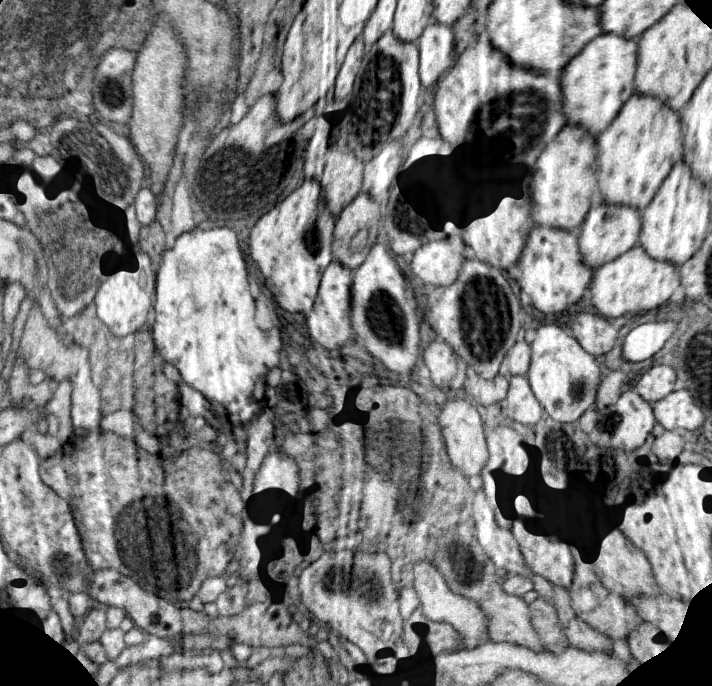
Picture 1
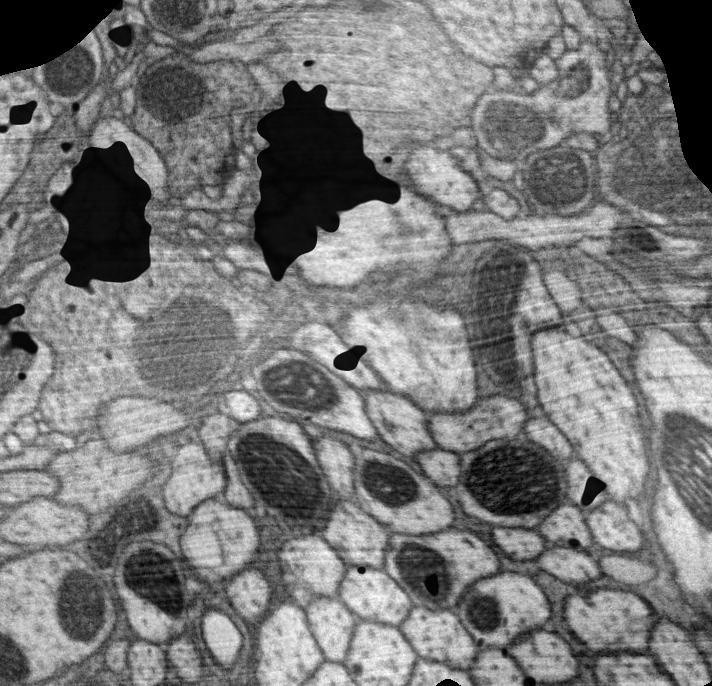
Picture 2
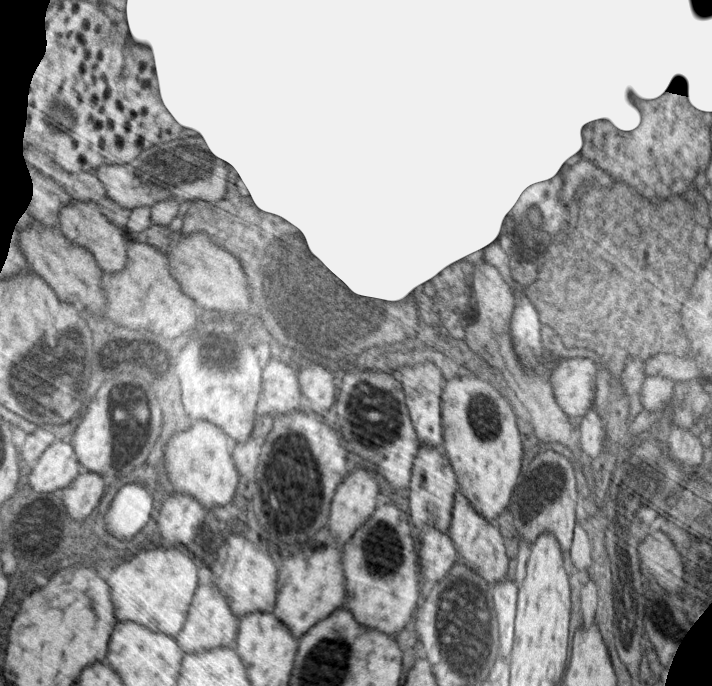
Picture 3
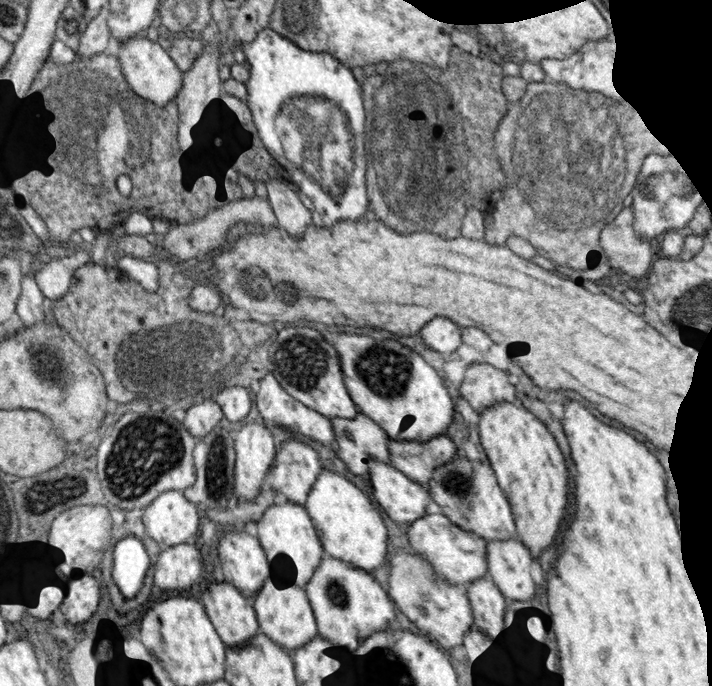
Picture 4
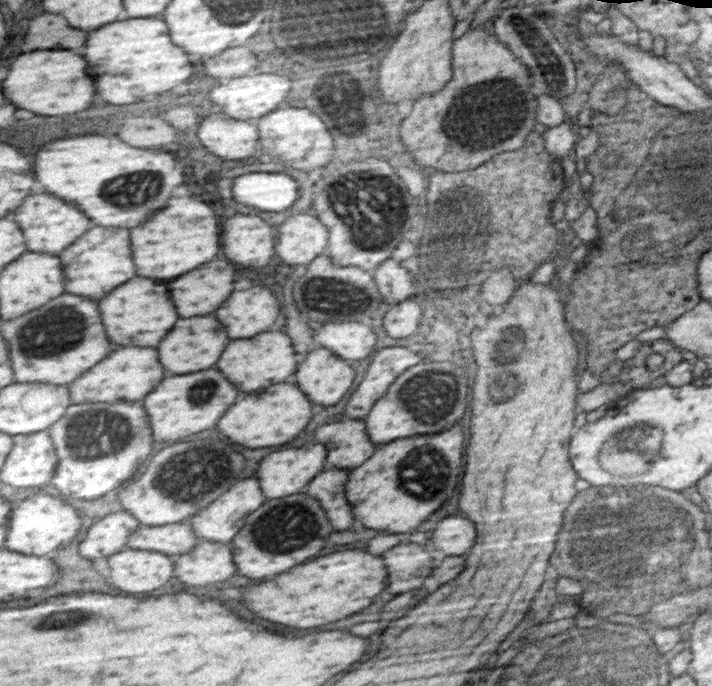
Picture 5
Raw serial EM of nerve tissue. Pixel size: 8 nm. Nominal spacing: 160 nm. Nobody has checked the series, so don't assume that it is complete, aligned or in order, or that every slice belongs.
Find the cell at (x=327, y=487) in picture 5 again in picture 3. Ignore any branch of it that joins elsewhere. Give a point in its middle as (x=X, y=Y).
(x=479, y=541)

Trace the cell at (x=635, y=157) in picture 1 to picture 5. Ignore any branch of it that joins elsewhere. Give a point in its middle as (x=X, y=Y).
(x=141, y=314)

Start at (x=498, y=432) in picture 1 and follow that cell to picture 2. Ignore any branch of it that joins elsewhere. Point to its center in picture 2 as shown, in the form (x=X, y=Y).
(x=91, y=475)

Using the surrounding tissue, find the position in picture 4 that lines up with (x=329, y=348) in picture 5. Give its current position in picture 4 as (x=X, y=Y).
(x=266, y=457)

